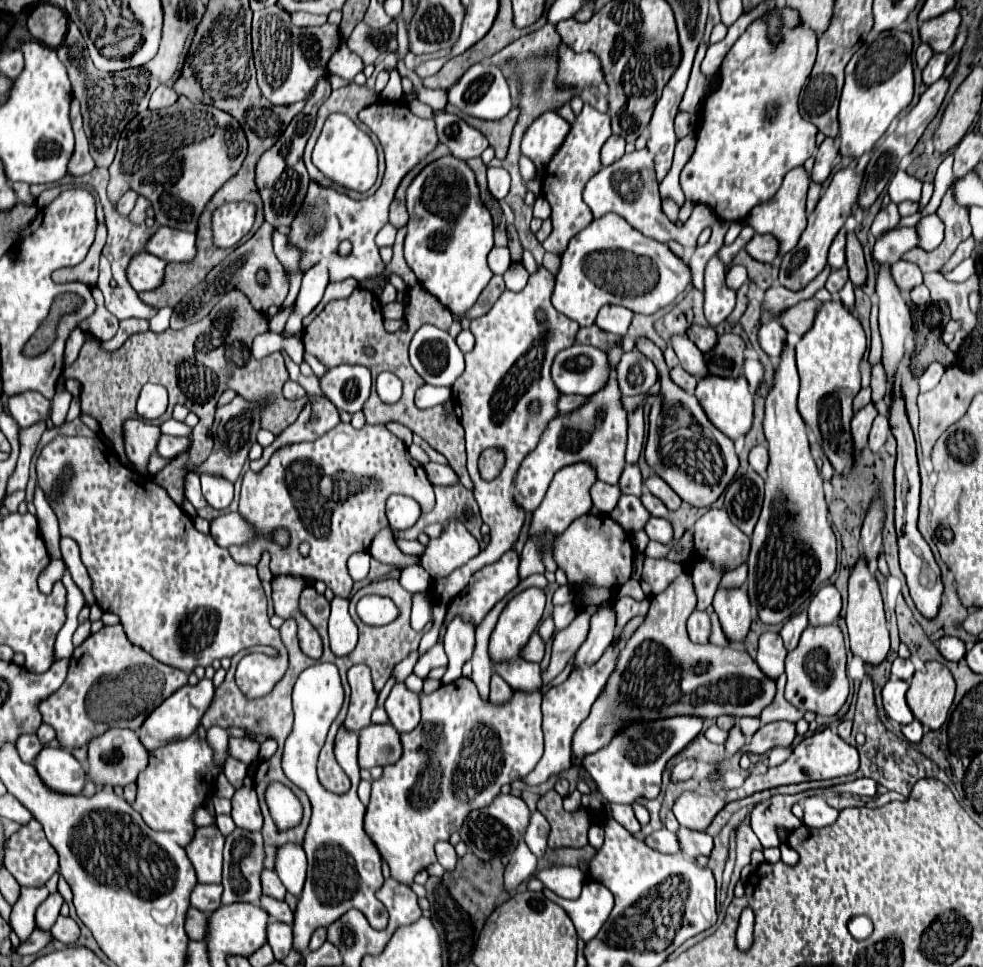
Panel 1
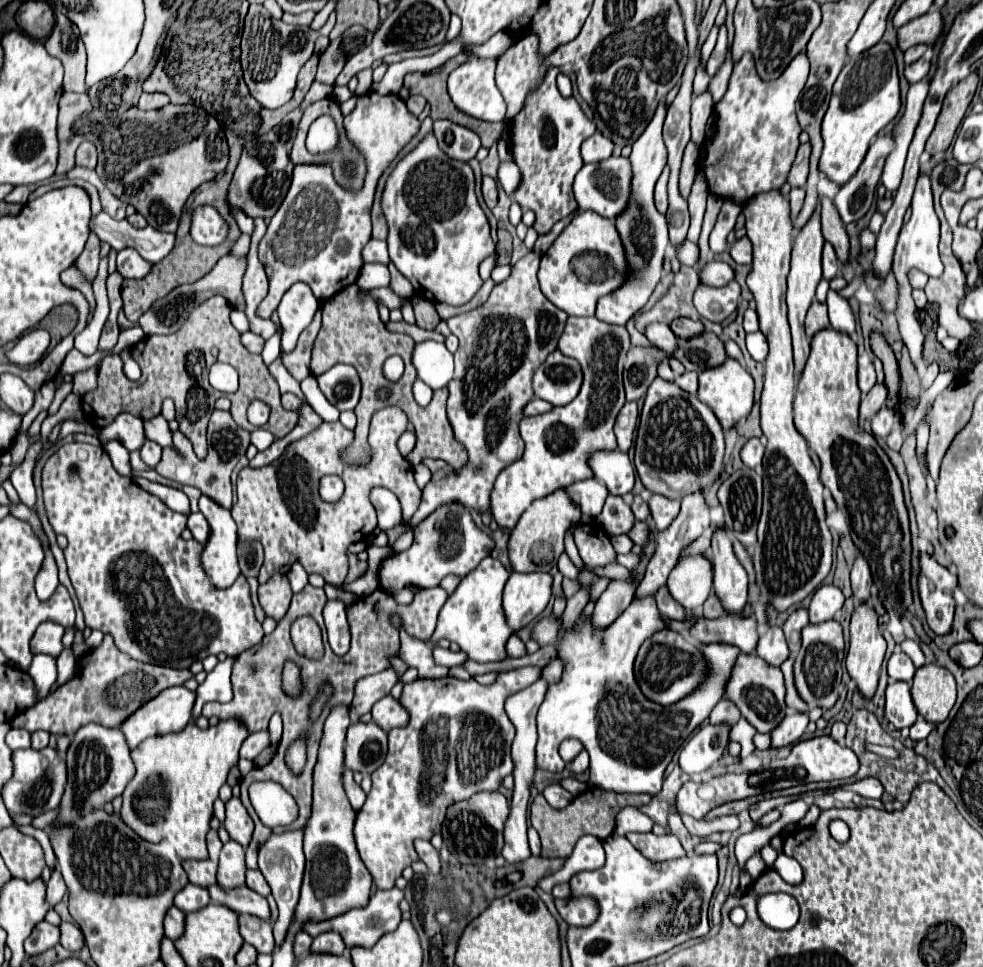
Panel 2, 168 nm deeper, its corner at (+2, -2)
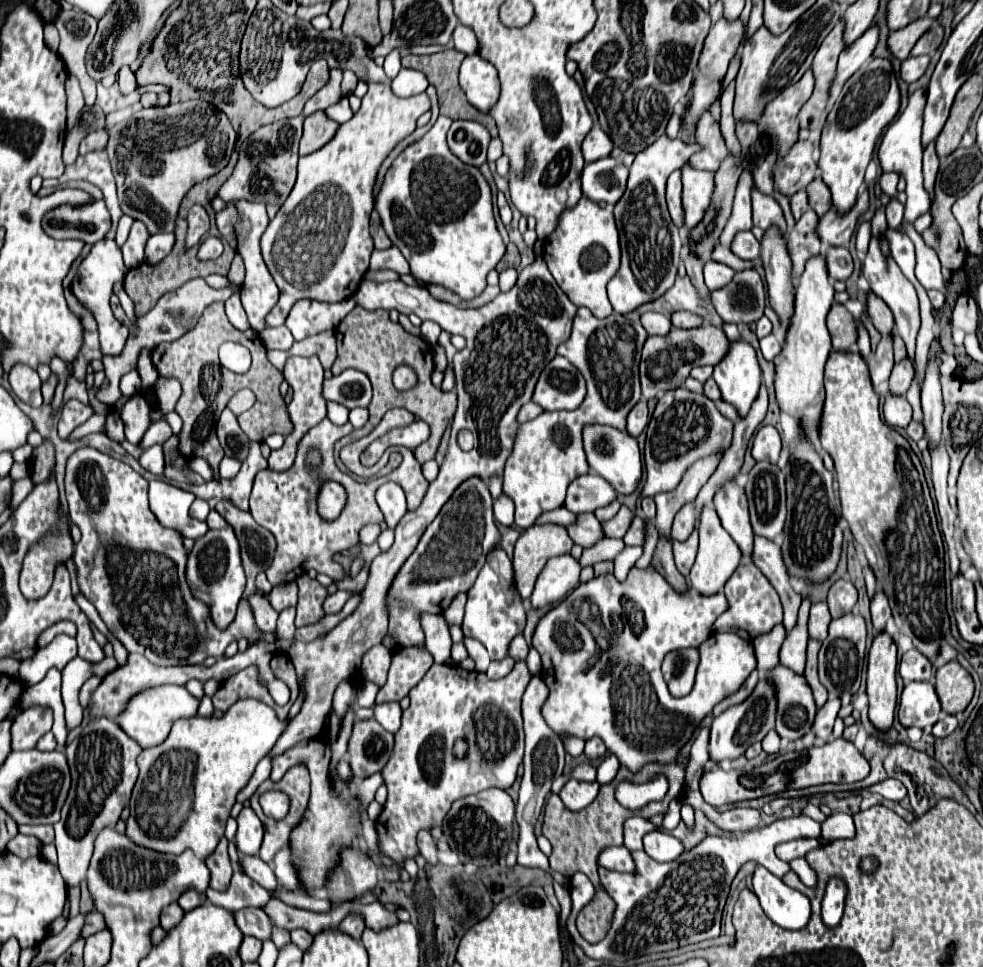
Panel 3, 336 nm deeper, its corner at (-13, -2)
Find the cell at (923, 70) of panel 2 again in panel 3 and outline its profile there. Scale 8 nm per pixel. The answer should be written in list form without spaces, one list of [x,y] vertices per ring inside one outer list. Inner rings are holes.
[[[921,55],[921,57],[907,57],[903,63],[901,63],[901,71],[899,71],[899,77],[907,83],[913,83],[917,81],[925,69],[929,65],[929,57],[927,55]]]

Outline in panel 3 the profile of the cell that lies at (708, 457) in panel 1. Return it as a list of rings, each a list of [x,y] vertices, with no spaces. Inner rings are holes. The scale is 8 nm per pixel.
[[[677,387],[667,391],[653,411],[653,417],[647,425],[647,441],[645,441],[645,465],[647,465],[647,483],[641,491],[641,497],[653,497],[663,491],[675,489],[679,485],[685,469],[693,465],[697,459],[715,453],[717,449],[729,449],[733,435],[733,423],[725,419],[715,403],[705,395],[697,395],[687,391],[685,387]]]

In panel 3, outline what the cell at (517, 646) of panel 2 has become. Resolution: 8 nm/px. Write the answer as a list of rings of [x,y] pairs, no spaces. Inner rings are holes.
[[[517,635],[509,645],[509,657],[513,657],[515,661],[523,661],[527,657],[527,653],[529,653],[529,645],[525,643],[523,635]]]

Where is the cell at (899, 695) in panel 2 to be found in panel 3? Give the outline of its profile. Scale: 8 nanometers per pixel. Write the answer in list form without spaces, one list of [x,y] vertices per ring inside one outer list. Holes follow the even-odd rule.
[[[909,683],[899,703],[899,721],[903,727],[931,727],[941,715],[941,703],[931,683]]]

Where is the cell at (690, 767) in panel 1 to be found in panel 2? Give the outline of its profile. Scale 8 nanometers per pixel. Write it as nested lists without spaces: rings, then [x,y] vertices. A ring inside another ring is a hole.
[[[702,725],[686,741],[680,753],[680,769],[688,775],[704,773],[714,761],[722,757],[728,745],[730,729],[726,725]]]

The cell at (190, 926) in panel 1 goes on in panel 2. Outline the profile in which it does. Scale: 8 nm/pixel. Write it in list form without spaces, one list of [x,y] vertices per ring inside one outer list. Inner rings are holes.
[[[172,907],[164,919],[164,933],[166,937],[170,937],[172,941],[180,939],[184,935],[184,929],[186,929],[186,917],[180,909]]]

